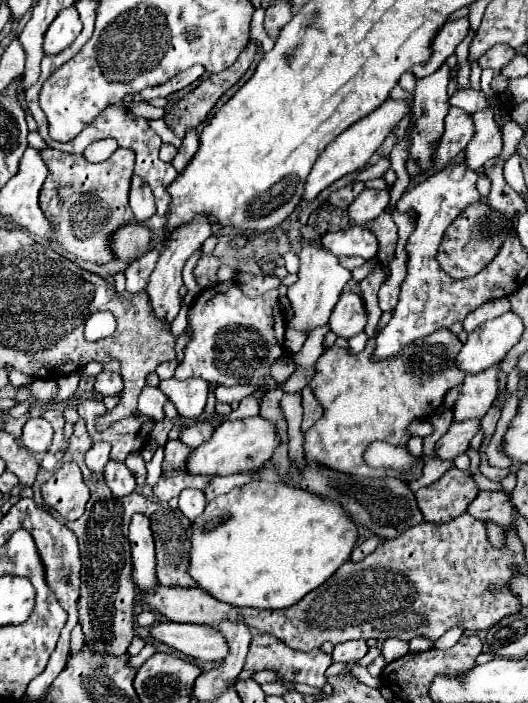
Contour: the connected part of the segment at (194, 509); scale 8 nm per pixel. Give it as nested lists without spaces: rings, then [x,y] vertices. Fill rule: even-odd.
[[[183,489],[181,495],[179,495],[179,509],[181,509],[181,513],[183,513],[189,521],[197,519],[197,517],[203,513],[205,505],[207,505],[207,501],[205,501],[203,491]]]

